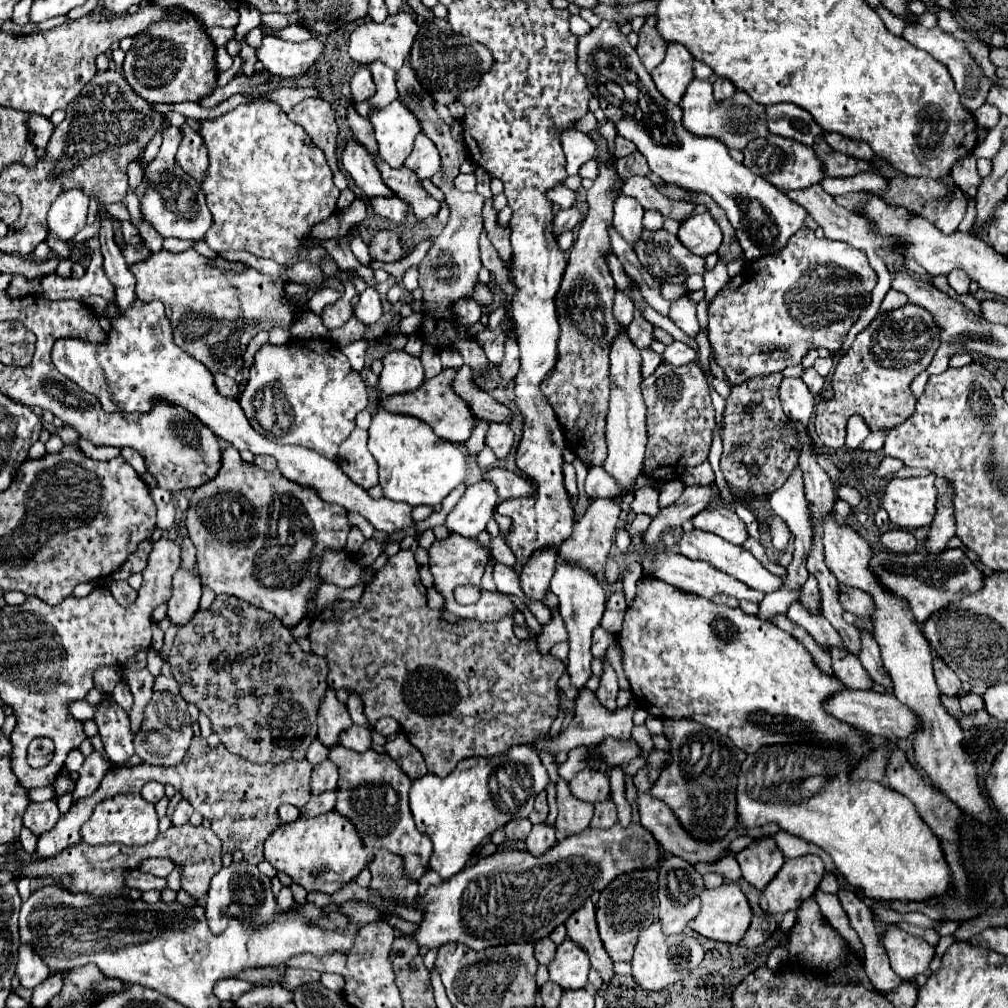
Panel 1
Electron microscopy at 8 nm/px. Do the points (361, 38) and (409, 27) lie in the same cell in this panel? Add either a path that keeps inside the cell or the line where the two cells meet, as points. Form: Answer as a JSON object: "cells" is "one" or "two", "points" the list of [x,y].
{"cells":"one","points":[[373,32]]}

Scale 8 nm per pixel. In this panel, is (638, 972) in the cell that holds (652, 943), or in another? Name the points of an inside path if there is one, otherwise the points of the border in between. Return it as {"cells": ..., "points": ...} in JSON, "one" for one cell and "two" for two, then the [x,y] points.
{"cells":"one","points":[[654,961]]}

